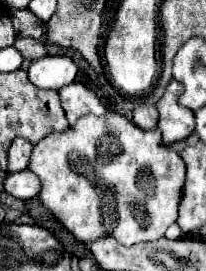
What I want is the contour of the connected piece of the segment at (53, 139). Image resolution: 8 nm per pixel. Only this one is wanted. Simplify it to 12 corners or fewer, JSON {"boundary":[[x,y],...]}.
{"boundary":[[87,115],[33,147],[41,205],[83,245],[157,241],[185,163]]}

